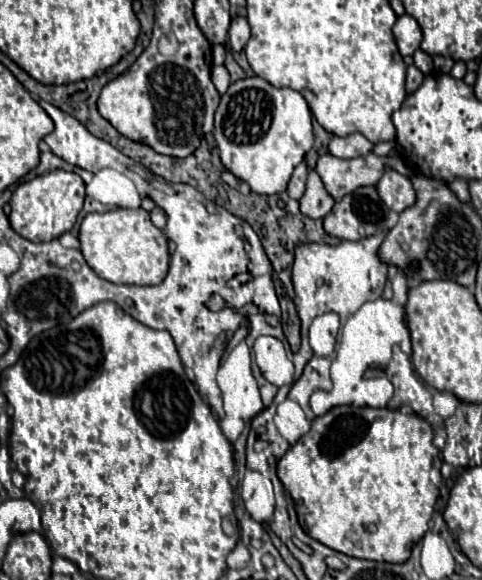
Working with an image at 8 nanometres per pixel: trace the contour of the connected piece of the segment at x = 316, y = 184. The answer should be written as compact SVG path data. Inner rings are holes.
M311 169L307 177L307 189L303 197L299 199L301 213L311 217L311 219L323 219L331 209L333 209L333 197L325 191L321 177Z

